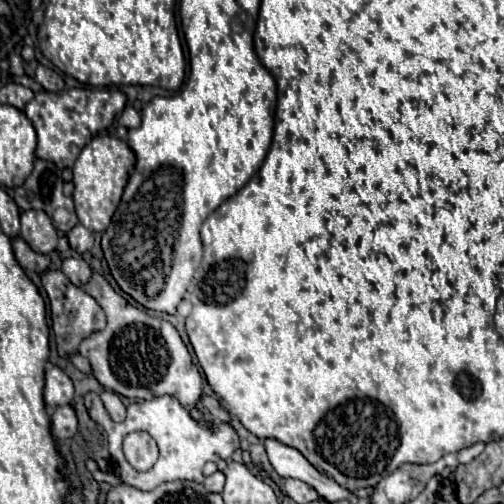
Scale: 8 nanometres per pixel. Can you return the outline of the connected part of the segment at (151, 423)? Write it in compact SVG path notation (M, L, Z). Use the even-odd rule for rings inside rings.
M88 392L84 396L84 404L88 408L88 414L94 422L98 422L106 434L108 434L108 450L110 456L116 464L116 474L130 486L142 488L142 490L150 490L156 488L158 484L166 482L166 480L194 480L194 482L202 482L204 474L202 468L206 462L218 462L218 460L226 460L234 454L234 450L240 448L240 440L236 430L226 424L226 422L218 422L210 412L204 412L204 420L206 424L200 424L198 420L194 420L190 416L190 412L172 396L158 396L152 400L142 400L142 402L134 402L128 406L128 416L124 422L112 422L100 396L96 392ZM134 430L146 430L150 432L150 436L154 440L158 440L158 448L160 448L160 458L158 462L148 470L148 472L136 472L124 458L122 454L122 438L126 432L134 432Z

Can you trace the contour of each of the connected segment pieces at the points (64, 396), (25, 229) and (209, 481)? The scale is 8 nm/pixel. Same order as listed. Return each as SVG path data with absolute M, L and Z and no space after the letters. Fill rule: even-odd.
M52 366L46 370L46 388L44 388L44 400L48 406L64 406L74 398L74 384L68 378L68 374Z
M26 210L20 214L20 236L34 248L34 252L50 254L56 250L58 231L50 216L42 210Z
M216 470L214 474L210 474L210 476L206 476L206 480L204 480L204 486L206 486L206 490L208 492L222 492L222 488L224 488L224 474L220 472L220 470Z

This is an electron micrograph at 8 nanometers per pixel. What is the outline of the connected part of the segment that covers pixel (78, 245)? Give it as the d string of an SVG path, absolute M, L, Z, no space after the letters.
M76 224L66 236L68 236L70 246L76 252L80 252L80 254L84 254L86 250L90 250L92 244L94 244L94 234L88 228L84 228L82 224Z

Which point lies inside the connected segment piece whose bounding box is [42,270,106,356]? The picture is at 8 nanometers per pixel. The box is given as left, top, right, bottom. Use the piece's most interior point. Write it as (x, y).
(75, 314)

